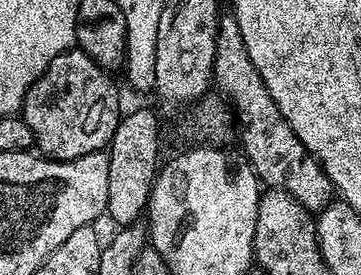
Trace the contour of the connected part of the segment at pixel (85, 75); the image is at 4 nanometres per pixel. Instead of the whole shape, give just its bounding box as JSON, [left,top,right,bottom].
[20,46,120,160]

